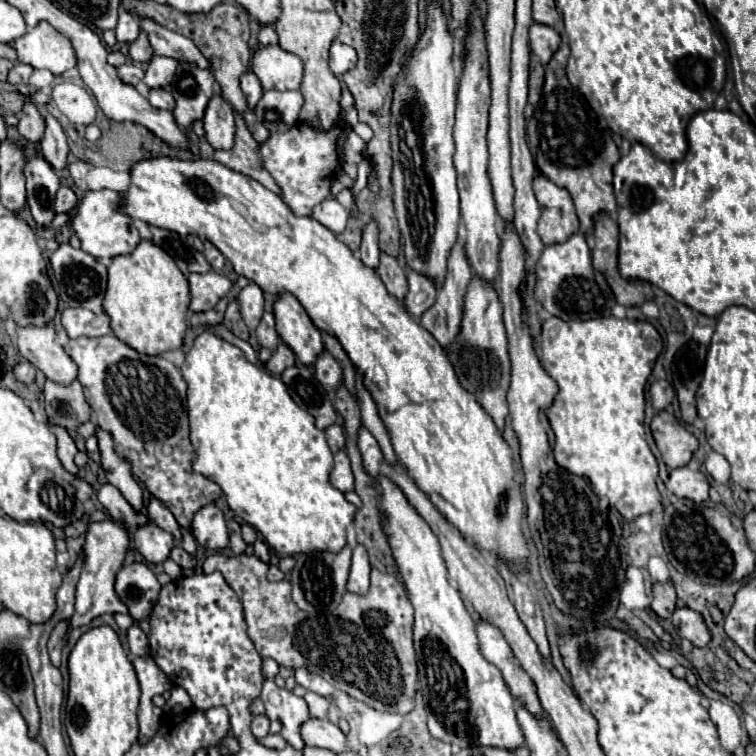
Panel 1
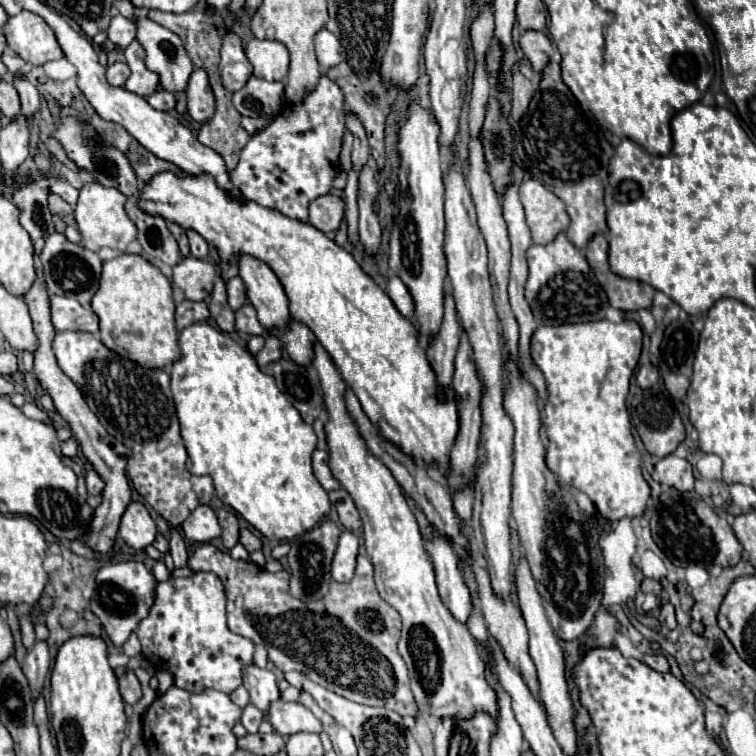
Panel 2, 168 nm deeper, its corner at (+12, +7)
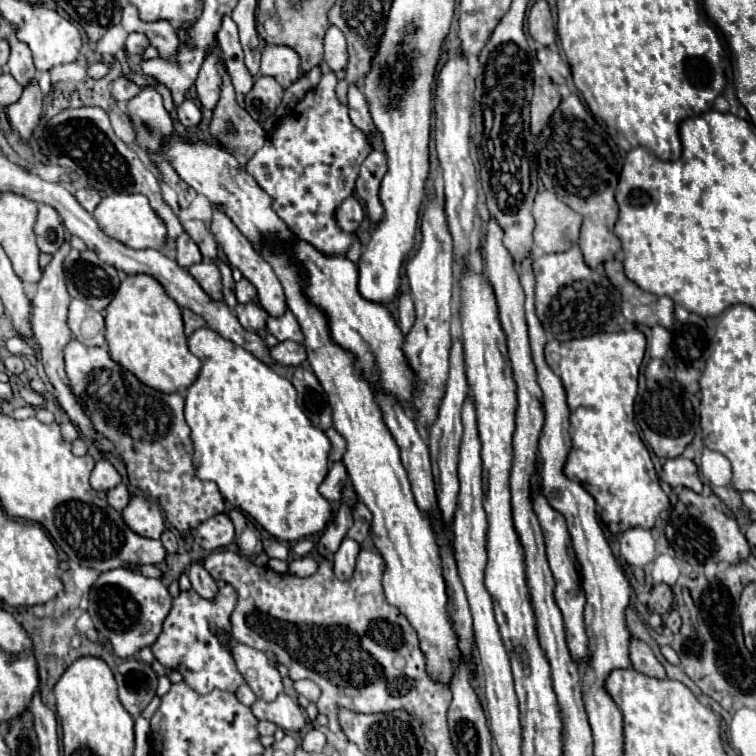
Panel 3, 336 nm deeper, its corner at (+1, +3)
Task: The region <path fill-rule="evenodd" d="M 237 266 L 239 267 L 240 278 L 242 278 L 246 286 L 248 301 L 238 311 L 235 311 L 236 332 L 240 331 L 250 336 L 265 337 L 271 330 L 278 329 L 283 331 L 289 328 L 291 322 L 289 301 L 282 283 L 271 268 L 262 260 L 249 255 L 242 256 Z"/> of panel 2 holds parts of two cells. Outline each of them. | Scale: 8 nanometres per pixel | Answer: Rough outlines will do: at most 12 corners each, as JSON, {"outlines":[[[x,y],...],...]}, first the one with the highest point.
{"outlines":[[[237,263],[267,332],[289,328],[289,301],[266,263]],[[252,303],[235,311],[236,332],[267,335]]]}

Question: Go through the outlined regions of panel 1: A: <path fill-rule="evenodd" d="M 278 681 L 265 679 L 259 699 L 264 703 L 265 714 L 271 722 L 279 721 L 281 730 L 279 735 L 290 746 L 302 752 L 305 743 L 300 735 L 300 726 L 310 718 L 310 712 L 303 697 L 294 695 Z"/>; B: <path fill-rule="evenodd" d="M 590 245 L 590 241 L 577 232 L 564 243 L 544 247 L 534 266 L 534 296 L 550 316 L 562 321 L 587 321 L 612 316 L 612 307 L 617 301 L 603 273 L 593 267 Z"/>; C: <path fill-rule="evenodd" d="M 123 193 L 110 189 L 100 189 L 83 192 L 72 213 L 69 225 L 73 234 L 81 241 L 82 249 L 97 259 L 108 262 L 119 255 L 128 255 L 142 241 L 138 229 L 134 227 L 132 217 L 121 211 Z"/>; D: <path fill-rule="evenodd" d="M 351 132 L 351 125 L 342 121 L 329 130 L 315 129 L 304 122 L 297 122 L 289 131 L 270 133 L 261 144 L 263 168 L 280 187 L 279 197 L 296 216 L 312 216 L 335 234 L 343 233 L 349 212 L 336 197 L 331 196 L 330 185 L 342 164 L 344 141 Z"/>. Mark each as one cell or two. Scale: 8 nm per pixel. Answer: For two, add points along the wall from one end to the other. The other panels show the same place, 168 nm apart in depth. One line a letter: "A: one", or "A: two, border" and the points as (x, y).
A: one
B: one
C: one
D: two, border (330, 196), (328, 195), (322, 200), (312, 210), (311, 215)

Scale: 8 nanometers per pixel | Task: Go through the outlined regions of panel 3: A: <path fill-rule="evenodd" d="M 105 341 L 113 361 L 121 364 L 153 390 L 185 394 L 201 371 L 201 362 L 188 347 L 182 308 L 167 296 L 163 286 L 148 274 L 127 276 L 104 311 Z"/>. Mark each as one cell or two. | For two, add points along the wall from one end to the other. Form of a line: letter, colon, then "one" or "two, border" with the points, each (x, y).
A: one

